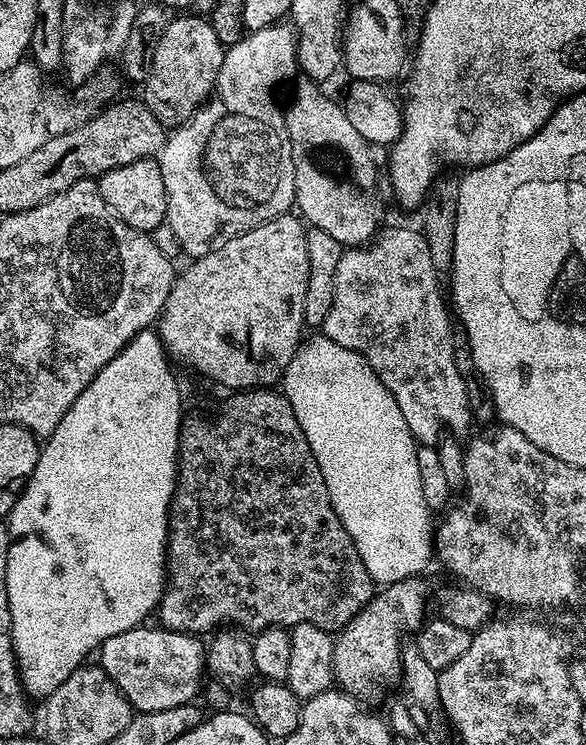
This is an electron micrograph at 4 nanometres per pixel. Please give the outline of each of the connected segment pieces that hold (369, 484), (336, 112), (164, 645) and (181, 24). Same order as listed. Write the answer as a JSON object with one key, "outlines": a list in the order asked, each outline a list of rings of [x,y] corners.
{"outlines":[[[[316,334],[313,340],[305,339],[294,354],[290,366],[282,377],[282,391],[310,442],[310,450],[322,470],[330,502],[346,526],[346,534],[354,538],[358,554],[366,565],[370,578],[377,585],[387,586],[409,576],[420,576],[423,568],[434,560],[431,543],[424,544],[424,532],[434,528],[433,517],[428,515],[426,498],[422,498],[422,478],[418,478],[418,441],[410,434],[402,410],[392,403],[390,390],[374,374],[370,362],[362,354],[346,346],[338,346],[328,336]]],[[[300,78],[295,84],[296,89],[284,108],[286,134],[290,138],[290,150],[294,158],[295,207],[311,227],[326,230],[326,234],[330,234],[330,238],[338,238],[340,244],[367,245],[381,231],[380,219],[384,216],[384,204],[380,201],[380,184],[376,181],[376,160],[372,157],[373,145],[368,144],[366,138],[358,134],[358,130],[354,130],[350,118],[346,118],[343,103],[336,101],[335,104],[320,89],[323,87],[317,81]]],[[[163,626],[148,627],[131,628],[122,634],[114,634],[114,638],[106,638],[106,642],[98,649],[99,667],[103,668],[105,674],[112,679],[114,686],[122,690],[122,694],[136,712],[170,710],[170,706],[193,703],[197,699],[196,691],[200,688],[200,679],[205,679],[206,676],[205,645],[199,644],[196,641],[199,639],[187,632],[172,632]]],[[[192,14],[177,15],[180,16],[177,20],[176,17],[169,19],[166,34],[158,41],[158,50],[154,50],[150,78],[142,85],[142,102],[165,126],[183,124],[212,95],[226,51],[218,34],[214,34],[211,19],[200,14],[188,15]]]]}

